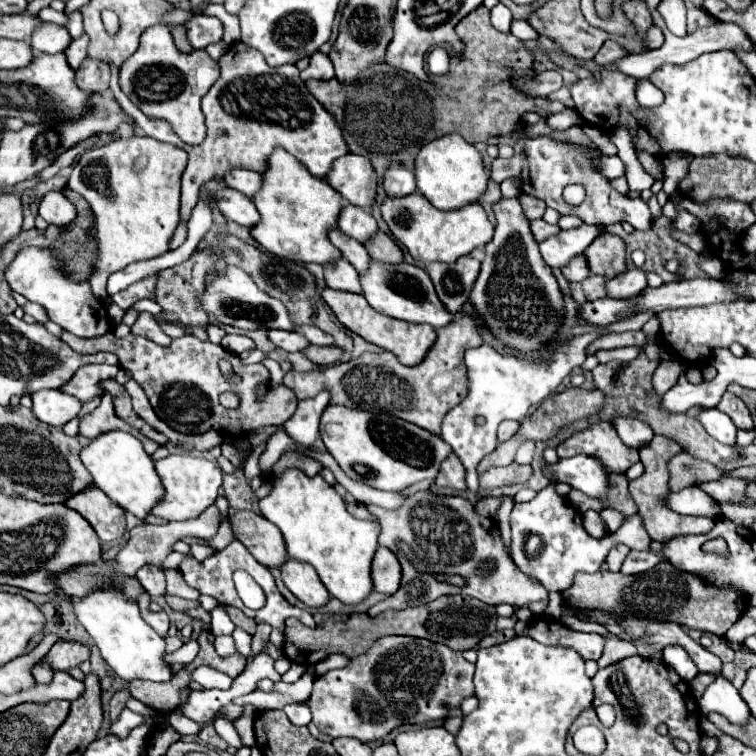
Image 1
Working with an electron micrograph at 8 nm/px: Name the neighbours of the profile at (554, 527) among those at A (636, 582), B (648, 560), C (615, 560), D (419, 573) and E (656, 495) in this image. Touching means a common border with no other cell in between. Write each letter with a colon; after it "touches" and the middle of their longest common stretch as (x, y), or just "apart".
A: touches (581, 571)
B: touches (640, 550)
C: touches (610, 549)
D: touches (517, 566)
E: touches (644, 526)

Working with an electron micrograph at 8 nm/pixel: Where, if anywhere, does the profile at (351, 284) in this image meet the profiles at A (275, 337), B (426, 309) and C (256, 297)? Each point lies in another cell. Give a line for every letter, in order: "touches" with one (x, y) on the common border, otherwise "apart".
A: apart
B: touches (360, 285)
C: apart

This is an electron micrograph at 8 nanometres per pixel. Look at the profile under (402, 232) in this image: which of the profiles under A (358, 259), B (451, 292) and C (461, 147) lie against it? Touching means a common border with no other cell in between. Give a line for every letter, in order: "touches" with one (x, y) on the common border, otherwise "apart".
A: apart
B: touches (446, 262)
C: touches (443, 209)

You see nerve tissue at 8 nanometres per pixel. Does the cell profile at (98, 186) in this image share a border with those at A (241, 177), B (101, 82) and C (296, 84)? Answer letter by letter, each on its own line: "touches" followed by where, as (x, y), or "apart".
A: apart
B: apart
C: touches (183, 170)

